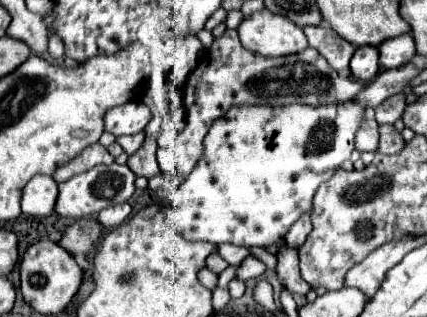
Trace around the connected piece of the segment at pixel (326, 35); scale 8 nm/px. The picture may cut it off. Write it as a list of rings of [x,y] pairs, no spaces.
[[[325,25],[303,27],[303,33],[307,35],[309,47],[317,49],[319,55],[323,55],[335,71],[343,71],[343,69],[347,71],[349,69],[349,61],[355,53],[355,47],[349,41],[341,39],[333,29],[329,29]]]

